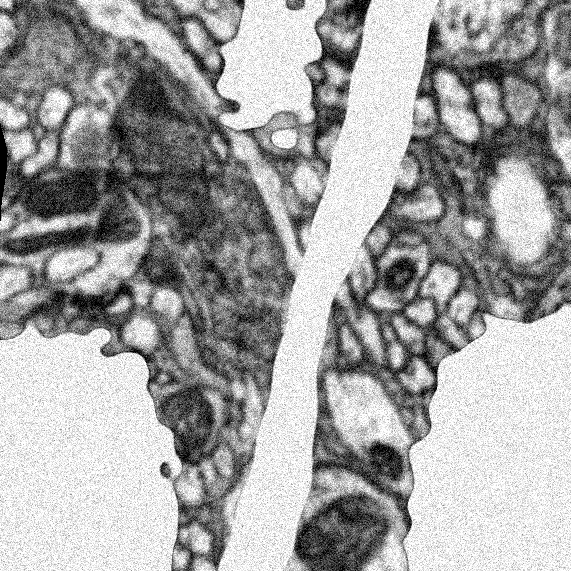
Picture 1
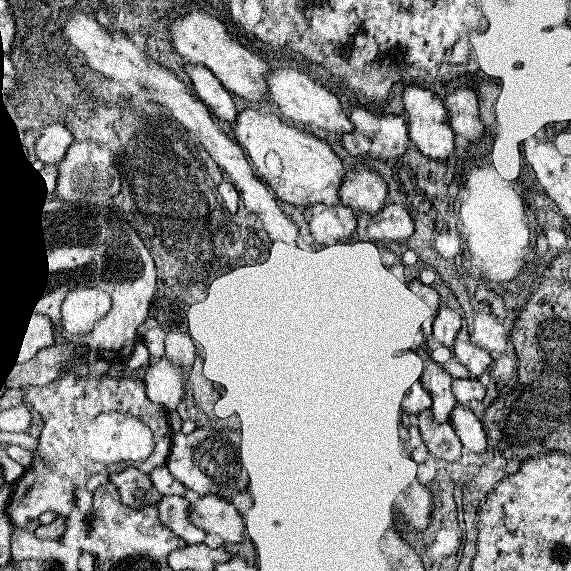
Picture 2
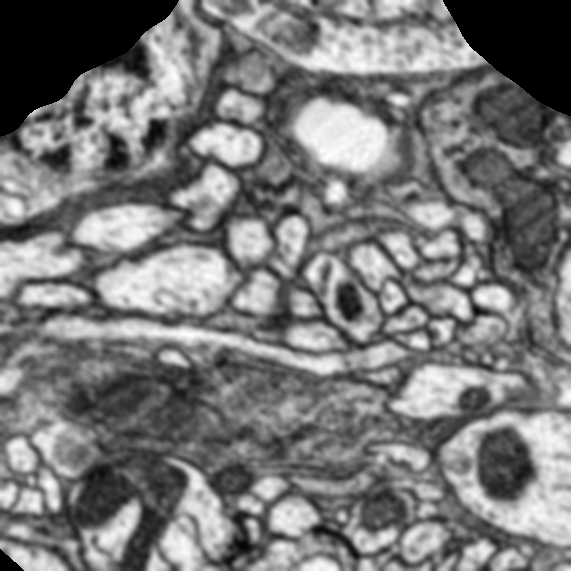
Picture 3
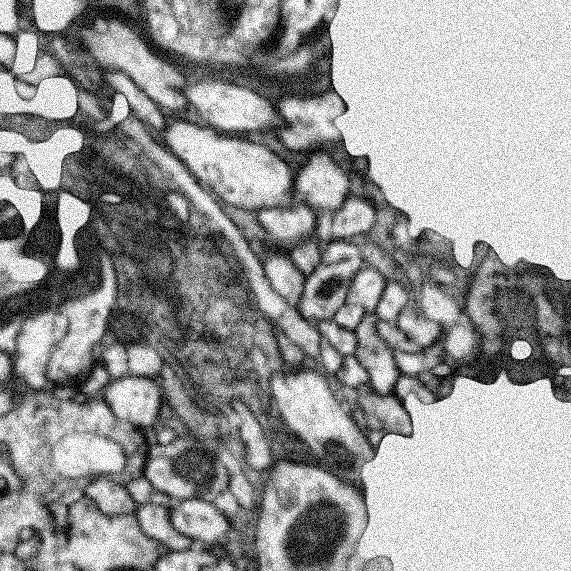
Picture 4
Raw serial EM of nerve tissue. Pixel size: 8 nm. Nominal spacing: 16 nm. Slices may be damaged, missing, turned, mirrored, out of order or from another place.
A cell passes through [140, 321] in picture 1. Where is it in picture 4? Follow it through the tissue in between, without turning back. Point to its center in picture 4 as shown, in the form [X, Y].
[135, 398]

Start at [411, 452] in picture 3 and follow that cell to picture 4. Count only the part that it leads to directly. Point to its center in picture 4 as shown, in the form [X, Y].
[260, 455]

